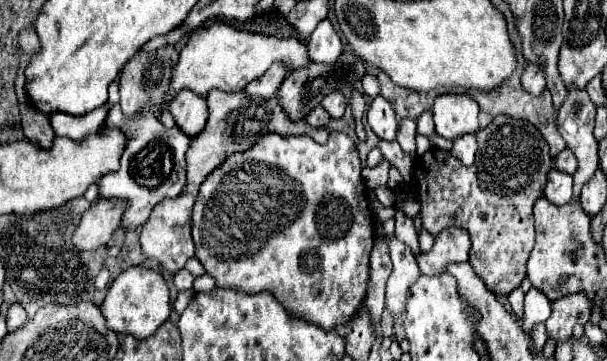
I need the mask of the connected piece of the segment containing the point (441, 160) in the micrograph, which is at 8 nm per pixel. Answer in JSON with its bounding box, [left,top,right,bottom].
[412,115,552,295]

